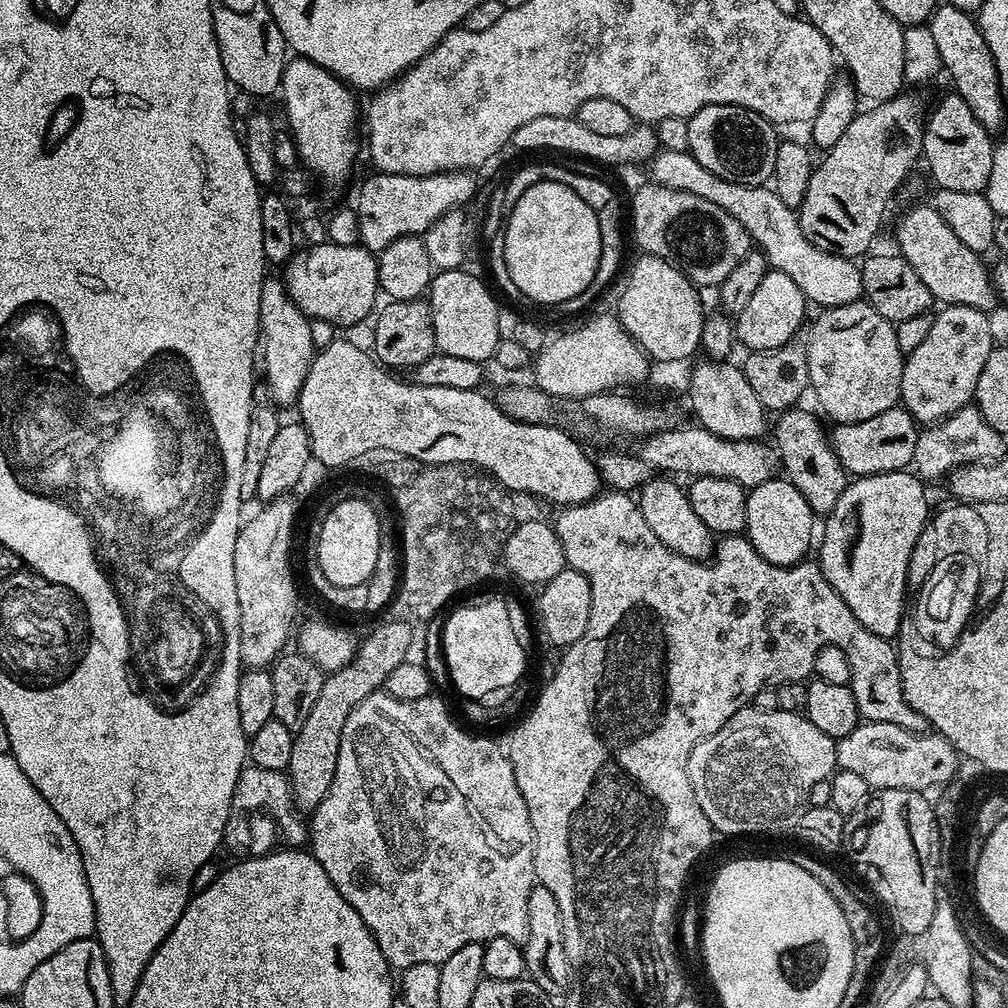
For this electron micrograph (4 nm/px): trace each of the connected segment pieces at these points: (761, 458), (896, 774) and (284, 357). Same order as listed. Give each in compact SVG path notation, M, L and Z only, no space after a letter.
M674 426L645 439L641 443L644 445L638 448L638 455L642 458L642 462L650 462L653 470L660 474L688 476L687 478L697 476L730 478L746 490L754 489L777 475L778 453L771 443L764 444L765 442L760 440L727 440L718 438L718 434L710 434L710 430L705 428L691 427L675 428Z
M869 720L861 722L846 738L836 741L836 766L839 771L851 770L868 783L869 789L897 788L898 790L910 790L921 794L927 793L927 788L939 789L948 784L957 775L956 760L958 753L952 743L937 734L935 731L911 732L902 730L902 726L894 726L890 722L878 722Z
M265 279L260 299L258 340L262 345L264 376L268 379L267 395L277 405L295 405L299 401L302 382L306 382L306 374L314 355L310 326L311 319L292 301L290 294L284 289L283 279Z

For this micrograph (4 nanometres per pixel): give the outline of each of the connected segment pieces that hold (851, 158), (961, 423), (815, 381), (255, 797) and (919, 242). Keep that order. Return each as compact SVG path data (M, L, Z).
M901 94L881 100L861 111L846 126L846 134L834 142L834 146L823 153L824 161L817 163L812 170L810 186L806 186L806 198L798 210L802 234L810 238L820 249L838 253L848 259L865 255L876 235L880 232L880 223L884 220L884 211L892 200L892 195L904 184L904 179L912 172L916 160L921 159L924 151L924 125L926 108L923 108L912 96Z
M974 406L960 408L937 424L927 425L920 432L918 442L914 442L914 458L911 467L915 475L925 482L947 477L949 472L963 464L983 464L1001 460L1006 455L1004 448L1005 433L994 430L986 418Z
M867 302L834 306L823 309L819 314L821 316L813 322L812 328L807 329L808 383L811 395L816 395L820 403L819 411L836 424L853 424L866 422L866 418L874 418L882 414L882 410L897 407L901 403L900 387L906 356L898 350L898 338L892 321L882 318L882 314L878 314L878 310L871 308Z
M245 766L240 771L238 786L234 786L232 809L224 827L223 847L229 848L236 858L267 856L277 847L280 831L288 835L289 845L300 846L309 839L310 828L305 817L294 807L292 785L287 775L278 770L262 770L255 766Z
M924 202L917 208L910 209L897 222L896 244L900 247L897 248L899 255L903 256L906 262L910 262L910 266L914 266L914 274L918 274L918 278L922 278L922 282L926 282L926 290L930 290L933 301L944 306L950 304L970 306L987 313L992 312L997 307L996 285L992 283L989 265L986 266L980 261L983 260L981 253L970 250L970 246L964 245L954 235L954 230L950 230L950 226L946 226L946 222L942 222L938 210L934 210L931 203Z

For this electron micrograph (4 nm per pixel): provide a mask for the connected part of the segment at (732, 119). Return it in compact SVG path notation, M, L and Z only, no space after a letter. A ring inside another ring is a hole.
M708 104L687 119L690 130L688 151L706 170L739 184L767 185L772 179L778 143L772 121L737 104Z

